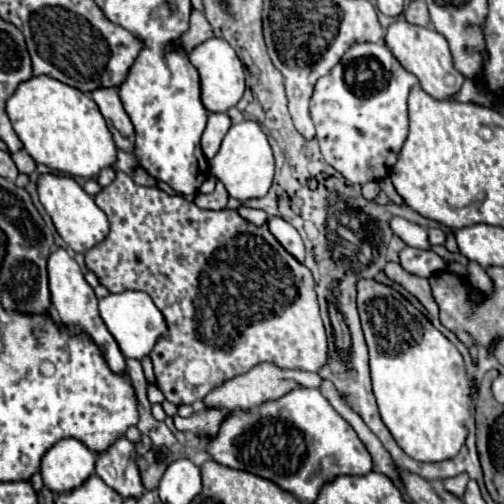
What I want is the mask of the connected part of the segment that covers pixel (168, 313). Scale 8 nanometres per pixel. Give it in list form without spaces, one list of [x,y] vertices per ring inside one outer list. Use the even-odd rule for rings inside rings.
[[[116,171],[116,179],[94,201],[106,213],[110,233],[102,243],[86,251],[86,267],[96,273],[110,293],[144,291],[162,311],[166,335],[158,339],[150,359],[156,383],[170,403],[200,403],[214,387],[250,371],[258,363],[300,371],[320,371],[328,363],[328,339],[310,269],[296,261],[266,225],[256,227],[232,209],[204,211],[182,195],[168,195],[158,187],[142,187],[124,171]],[[188,365],[202,365],[200,373],[194,373],[200,383],[188,383]]]

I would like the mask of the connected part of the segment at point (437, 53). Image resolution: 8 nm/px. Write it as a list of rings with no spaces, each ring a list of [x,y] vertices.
[[[396,19],[386,29],[386,43],[388,43],[390,51],[394,53],[394,57],[402,63],[402,67],[418,77],[422,89],[430,97],[434,97],[438,101],[446,101],[446,99],[454,99],[458,95],[458,91],[464,83],[464,77],[454,69],[448,43],[438,31],[418,27],[418,25],[410,25],[404,19]]]

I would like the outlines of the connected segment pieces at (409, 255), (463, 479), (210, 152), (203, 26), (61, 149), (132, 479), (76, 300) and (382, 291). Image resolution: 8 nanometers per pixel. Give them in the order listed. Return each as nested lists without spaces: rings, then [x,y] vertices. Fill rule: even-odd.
[[[404,247],[400,251],[400,265],[418,277],[432,277],[438,271],[444,271],[448,267],[448,261],[434,253],[432,249],[414,249],[414,247]]]
[[[456,475],[456,477],[450,477],[450,479],[442,479],[442,487],[446,491],[458,495],[458,497],[462,497],[466,483],[468,483],[468,475]]]
[[[210,113],[208,115],[208,125],[204,129],[204,135],[202,135],[202,151],[208,159],[212,159],[218,149],[220,149],[220,143],[226,135],[226,131],[230,129],[232,121],[228,117],[228,113]]]
[[[192,9],[190,29],[184,33],[184,37],[180,39],[180,43],[184,45],[184,49],[186,49],[186,51],[192,51],[198,43],[202,43],[202,41],[210,39],[212,35],[214,35],[214,33],[212,33],[212,27],[210,27],[210,23],[206,21],[206,17],[204,17],[200,11]]]
[[[34,75],[28,81],[22,81],[14,91],[14,95],[6,101],[6,113],[24,149],[36,163],[44,163],[46,167],[58,173],[66,173],[72,177],[86,177],[86,179],[94,179],[100,169],[116,163],[116,145],[112,141],[112,133],[98,105],[92,101],[88,93],[82,93],[58,79],[50,79],[48,75],[38,75],[38,77]]]
[[[126,437],[116,439],[106,451],[96,453],[96,475],[122,499],[140,499],[144,487],[140,483],[140,473],[136,465],[134,443]]]
[[[56,249],[50,257],[48,257],[48,281],[50,281],[50,297],[52,297],[52,305],[62,321],[62,325],[66,325],[66,329],[70,331],[70,335],[90,335],[92,341],[100,347],[108,367],[118,373],[118,375],[128,375],[128,367],[126,367],[126,359],[118,347],[118,343],[114,343],[114,337],[110,335],[110,331],[106,329],[106,325],[100,319],[98,313],[98,299],[94,295],[94,289],[86,283],[78,263],[70,257],[70,253],[66,249]]]
[[[374,279],[358,281],[358,311],[370,351],[372,390],[396,443],[416,461],[456,457],[470,419],[470,383],[458,349],[398,291]]]

